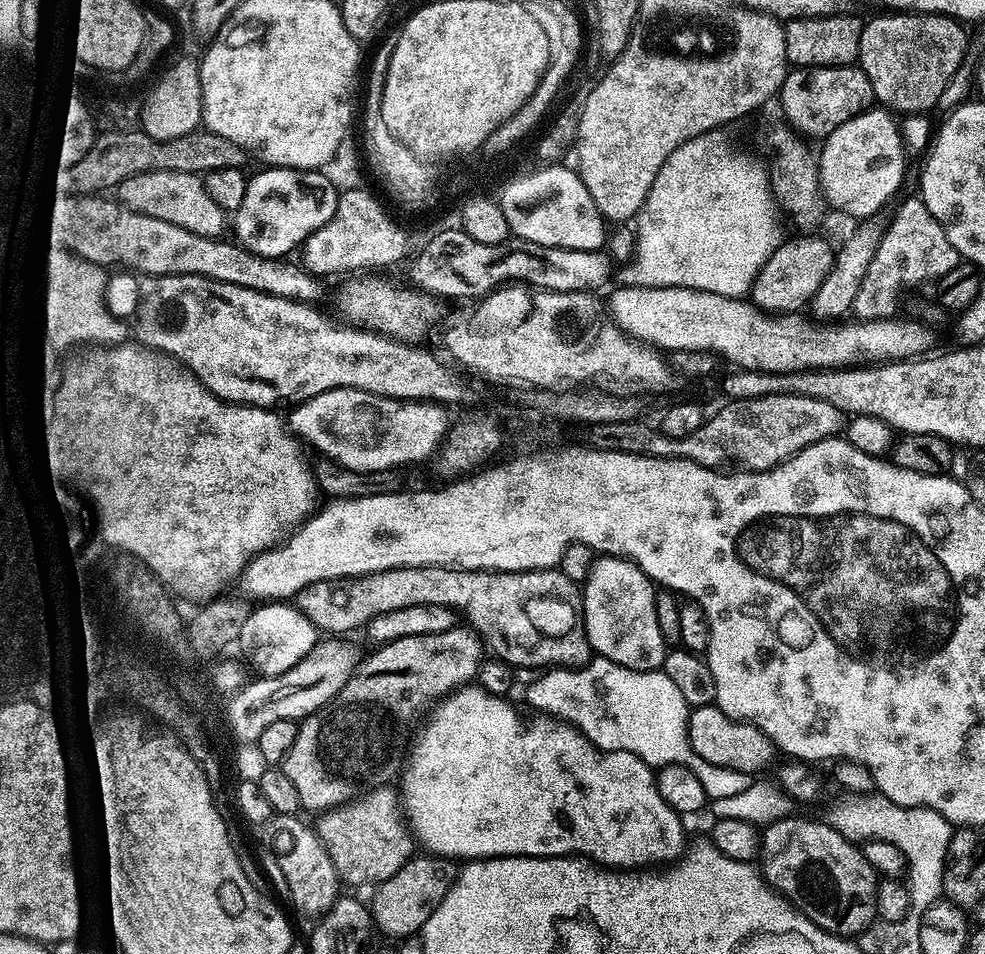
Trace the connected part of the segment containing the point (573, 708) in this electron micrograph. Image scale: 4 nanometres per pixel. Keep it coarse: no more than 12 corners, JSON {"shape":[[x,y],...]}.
{"shape":[[596,656],[526,690],[604,752],[684,765],[709,796],[728,770],[694,752],[661,669]]}

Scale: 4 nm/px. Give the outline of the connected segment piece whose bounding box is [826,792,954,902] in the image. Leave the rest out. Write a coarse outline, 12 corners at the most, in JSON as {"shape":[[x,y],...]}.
{"shape":[[876,792],[844,794],[826,823],[898,846],[924,902],[939,901],[953,825]]}

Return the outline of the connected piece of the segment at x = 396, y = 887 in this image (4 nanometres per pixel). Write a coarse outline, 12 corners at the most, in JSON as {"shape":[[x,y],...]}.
{"shape":[[413,855],[375,885],[373,925],[415,937],[457,871],[447,858]]}

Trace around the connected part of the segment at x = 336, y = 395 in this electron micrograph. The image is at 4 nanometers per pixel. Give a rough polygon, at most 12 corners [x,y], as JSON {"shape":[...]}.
{"shape":[[331,388],[293,408],[299,437],[361,474],[431,457],[439,403]]}

